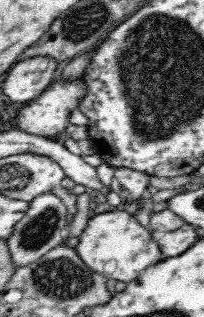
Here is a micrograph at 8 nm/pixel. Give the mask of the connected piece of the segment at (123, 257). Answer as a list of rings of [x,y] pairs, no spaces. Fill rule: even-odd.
[[[101,208],[101,213],[89,218],[78,238],[75,254],[89,269],[107,279],[129,283],[139,273],[163,260],[155,237],[151,237],[151,234],[122,208]]]

